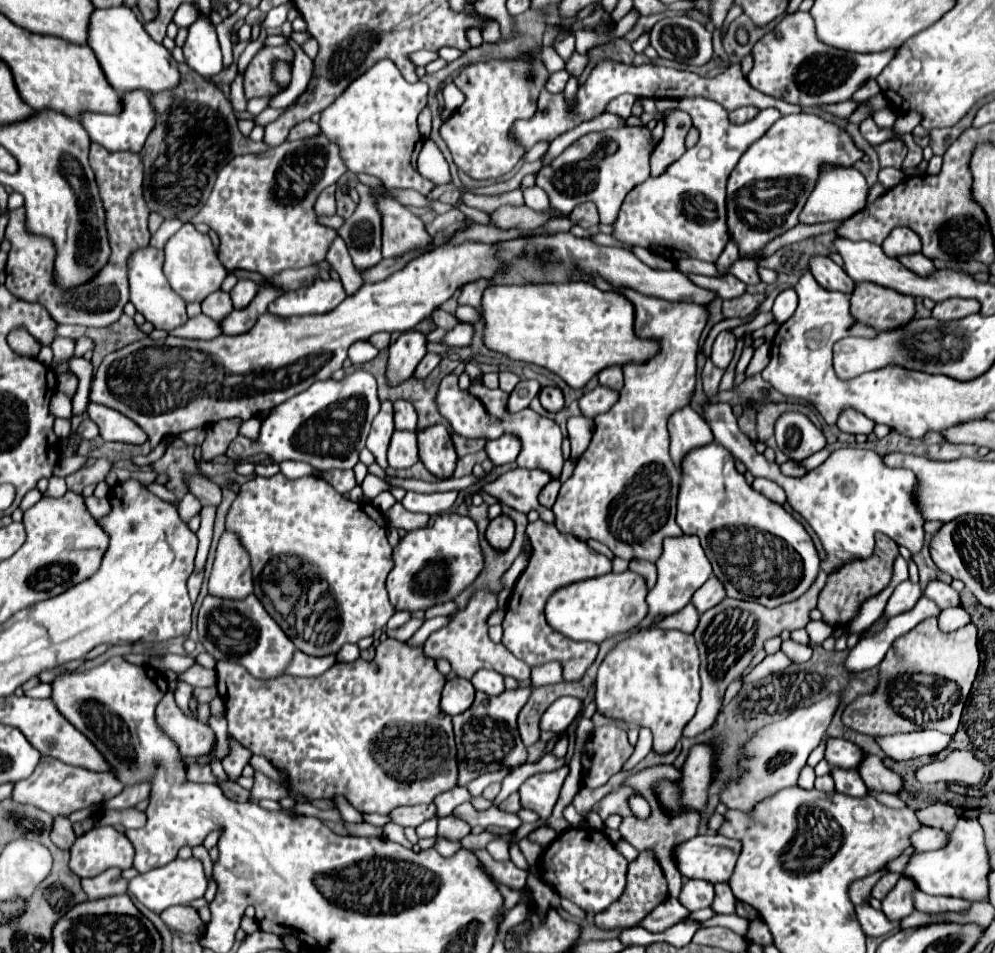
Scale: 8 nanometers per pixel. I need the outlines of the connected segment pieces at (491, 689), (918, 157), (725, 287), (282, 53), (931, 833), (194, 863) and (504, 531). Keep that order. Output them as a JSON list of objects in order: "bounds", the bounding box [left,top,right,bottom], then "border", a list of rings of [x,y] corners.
[{"bounds":[472,669,504,695],"border":[[[480,669],[472,677],[472,683],[478,691],[490,693],[490,695],[498,695],[498,693],[504,691],[504,677],[500,673],[494,673],[494,671],[488,671],[488,669]]]},{"bounds":[902,133,923,171],"border":[[[908,133],[902,137],[904,139],[905,145],[908,147],[908,153],[903,161],[902,171],[908,168],[913,168],[918,166],[918,164],[923,160],[923,151],[914,141],[913,136]]]},{"bounds":[690,275,746,299],"border":[[[690,275],[690,279],[696,285],[714,291],[722,299],[734,299],[734,297],[740,297],[746,293],[746,283],[738,281],[736,277],[726,277],[724,281],[698,281],[698,275]]]},{"bounds":[244,45,294,99],"border":[[[264,45],[256,57],[248,63],[244,75],[244,91],[246,91],[246,99],[250,97],[262,97],[262,93],[274,93],[274,89],[278,89],[274,85],[274,81],[270,81],[270,65],[274,59],[284,59],[284,61],[292,61],[294,53],[287,49],[286,45],[270,46]]]},{"bounds":[912,827,950,853],"border":[[[922,827],[918,829],[918,833],[914,833],[912,837],[912,847],[920,853],[924,851],[934,851],[934,849],[942,849],[946,845],[946,841],[950,839],[950,835],[942,829],[936,827]]]},{"bounds":[128,857,206,913],"border":[[[196,857],[190,859],[174,859],[164,867],[152,869],[148,873],[136,875],[130,883],[128,883],[128,893],[134,895],[142,905],[146,905],[148,909],[162,913],[164,909],[172,907],[172,905],[188,905],[194,899],[204,897],[206,891],[206,875],[204,875],[204,867],[202,861]]]},{"bounds":[486,515,514,549],"border":[[[500,515],[496,519],[490,521],[488,529],[486,529],[486,539],[490,541],[490,545],[494,545],[496,549],[506,549],[510,547],[512,539],[514,539],[514,519],[508,515]]]}]

